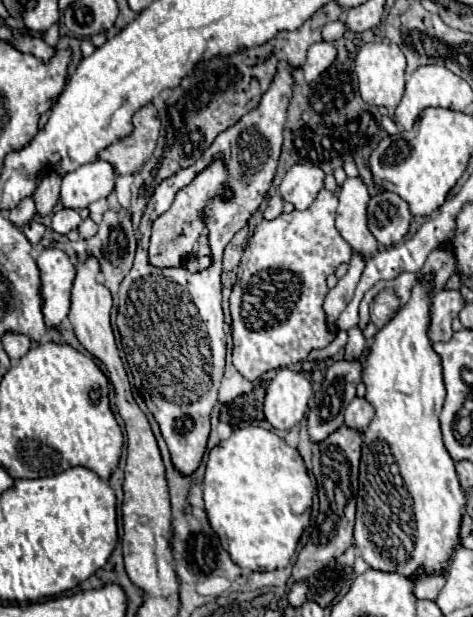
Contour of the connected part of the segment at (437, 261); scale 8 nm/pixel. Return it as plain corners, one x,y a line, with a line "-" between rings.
434,247
426,259
426,267
422,267
422,275
434,273
434,291
442,289
448,277
456,271
456,257
450,247

